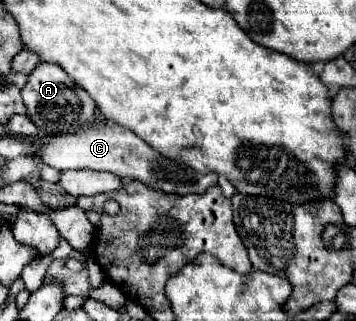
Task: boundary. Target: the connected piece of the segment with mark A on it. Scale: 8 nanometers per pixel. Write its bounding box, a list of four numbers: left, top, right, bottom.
[22,63,96,133]

